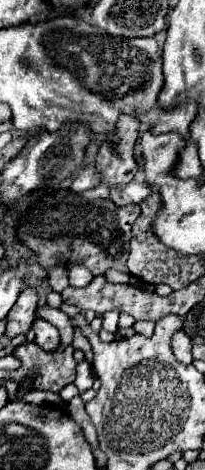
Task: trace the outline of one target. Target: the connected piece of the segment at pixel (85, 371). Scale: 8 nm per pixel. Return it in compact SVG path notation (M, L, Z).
M75 350L73 358L77 362L77 388L83 392L83 390L87 390L87 388L93 386L95 372L93 372L91 364L85 360L85 354L81 350Z

